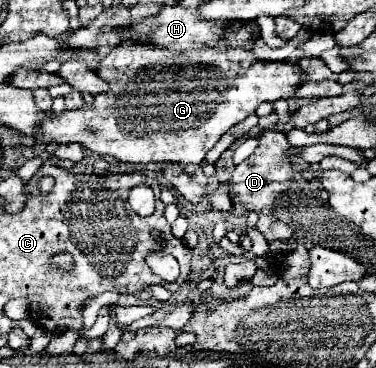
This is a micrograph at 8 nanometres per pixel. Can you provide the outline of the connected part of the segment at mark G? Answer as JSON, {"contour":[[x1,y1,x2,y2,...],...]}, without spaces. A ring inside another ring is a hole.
{"contour":[[120,43,120,45,132,45,138,49,112,49,98,65,98,75,108,81,110,91,100,93,92,99,92,103,86,103,84,107,76,109,76,111,64,111,56,117,48,117,42,123,38,123,34,127,34,139,38,139,40,143,58,143,58,145,70,145,70,143,80,143,82,149,92,151,92,153,100,153,100,155,112,155,118,161,130,161,130,163,150,163,150,161,184,161,184,163,200,163,204,161,204,155,210,147,216,145,216,141,222,137,222,133,226,133,232,125,244,121,248,115,252,115,256,111,256,107,262,101,276,101,276,99,290,99,294,97,294,89,302,83,300,79,300,69,292,63,286,61,264,61,258,59,252,51,248,49,194,49,190,53,170,53,170,51,160,51,160,49,146,49,144,45,134,45,134,43]]}

